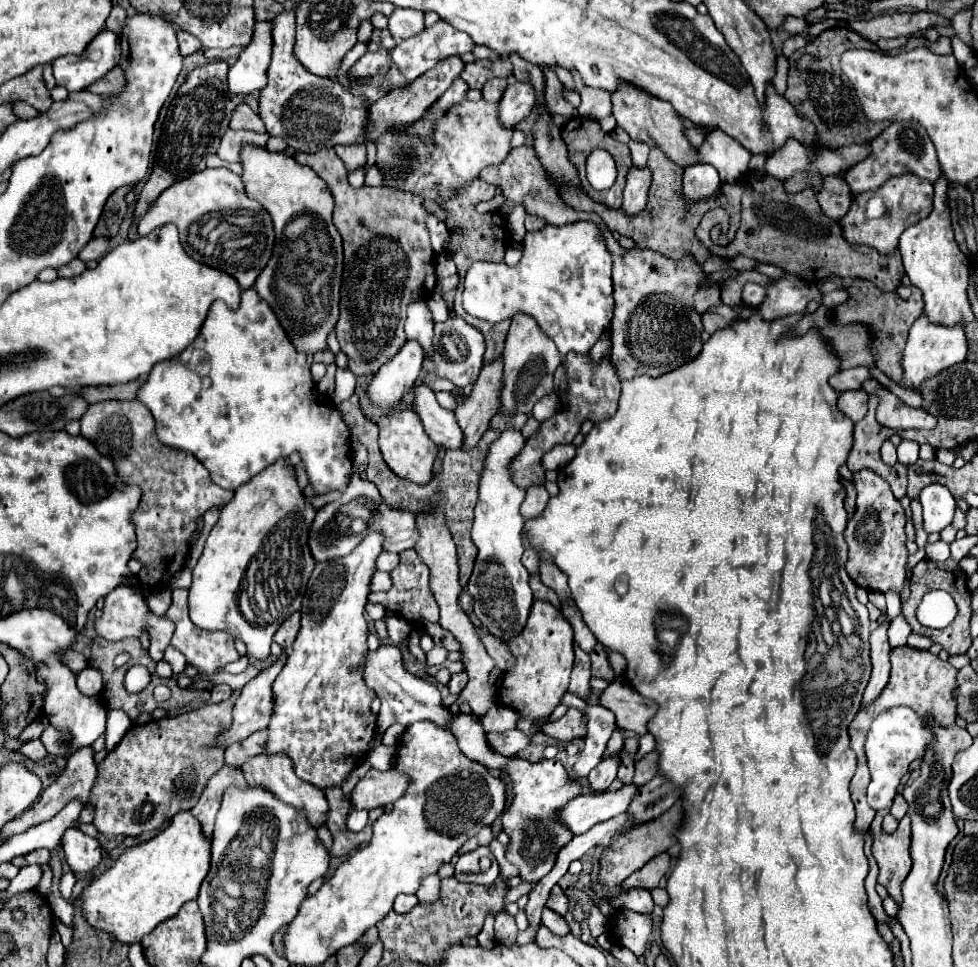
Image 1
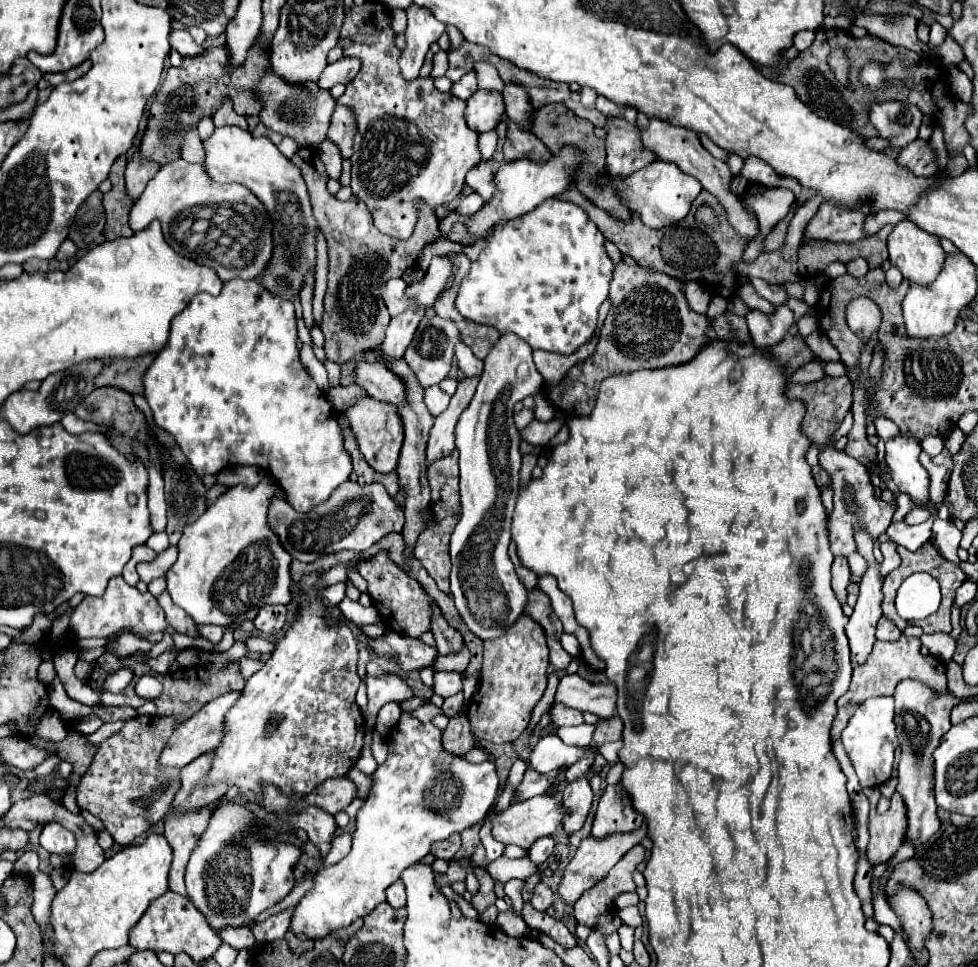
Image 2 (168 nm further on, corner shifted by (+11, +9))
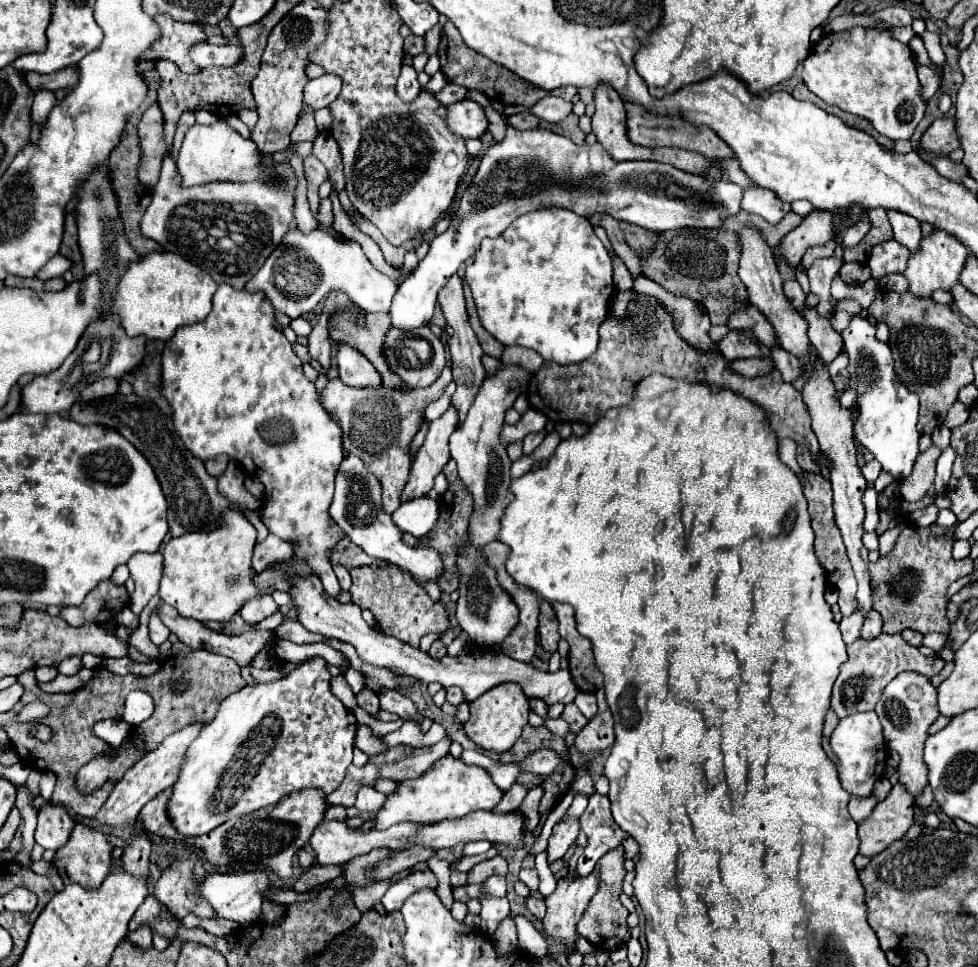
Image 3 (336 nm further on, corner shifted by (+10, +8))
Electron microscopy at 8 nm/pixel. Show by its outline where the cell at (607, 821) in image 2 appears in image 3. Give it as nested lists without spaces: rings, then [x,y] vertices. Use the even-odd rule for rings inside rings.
[[[594,793],[588,799],[586,811],[580,815],[580,827],[588,835],[588,845],[582,853],[582,857],[576,863],[574,877],[586,877],[594,869],[596,861],[608,853],[610,849],[616,849],[624,837],[628,837],[626,831],[622,831],[610,813],[610,801],[604,795]]]

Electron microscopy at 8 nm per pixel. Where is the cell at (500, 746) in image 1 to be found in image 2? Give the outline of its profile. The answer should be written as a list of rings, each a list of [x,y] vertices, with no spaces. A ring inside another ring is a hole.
[[[465,714],[451,718],[447,728],[443,730],[443,746],[445,746],[445,750],[449,750],[449,752],[453,752],[457,756],[465,756],[471,748],[475,748],[477,742],[479,740],[473,734],[469,718]]]

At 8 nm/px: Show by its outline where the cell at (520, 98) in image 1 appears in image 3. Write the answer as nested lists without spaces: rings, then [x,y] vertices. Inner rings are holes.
[[[462,99],[446,107],[446,125],[458,137],[478,139],[486,131],[488,121],[478,103],[470,99]]]

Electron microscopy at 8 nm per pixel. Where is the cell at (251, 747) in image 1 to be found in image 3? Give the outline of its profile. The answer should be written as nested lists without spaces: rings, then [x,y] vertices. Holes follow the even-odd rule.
[[[168,791],[160,793],[158,797],[154,797],[138,815],[138,823],[146,829],[146,833],[150,835],[158,835],[158,837],[166,837],[166,839],[174,839],[176,831],[170,823],[170,819],[166,817],[166,797]]]

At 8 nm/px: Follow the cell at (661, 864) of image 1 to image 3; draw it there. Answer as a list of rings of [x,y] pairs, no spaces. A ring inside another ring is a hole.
[[[612,849],[610,853],[606,853],[604,857],[598,859],[598,865],[596,865],[596,873],[600,875],[600,883],[598,883],[598,891],[596,895],[592,897],[584,917],[580,919],[578,923],[578,933],[588,939],[596,951],[612,951],[616,947],[620,947],[622,943],[626,943],[630,939],[630,929],[628,929],[628,923],[626,923],[626,917],[628,917],[628,911],[626,907],[620,903],[618,895],[622,891],[622,881],[624,881],[624,853],[622,849]]]

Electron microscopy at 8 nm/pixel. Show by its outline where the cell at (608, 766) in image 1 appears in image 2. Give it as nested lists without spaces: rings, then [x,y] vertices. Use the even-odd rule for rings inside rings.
[[[581,776],[575,782],[569,782],[563,790],[563,802],[571,810],[571,816],[565,820],[563,830],[567,834],[573,834],[583,826],[587,812],[591,808],[591,802],[593,802],[593,790],[589,786],[589,780]]]

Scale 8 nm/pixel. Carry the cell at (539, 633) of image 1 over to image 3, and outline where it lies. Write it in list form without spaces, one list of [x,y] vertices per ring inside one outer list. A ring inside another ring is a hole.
[[[502,683],[470,703],[470,719],[462,725],[462,729],[480,749],[492,753],[506,753],[518,741],[522,727],[528,723],[528,715],[530,715],[528,699],[522,693],[520,685]]]

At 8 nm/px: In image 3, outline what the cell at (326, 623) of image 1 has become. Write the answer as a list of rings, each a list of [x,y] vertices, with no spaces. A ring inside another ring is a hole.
[[[314,657],[314,659],[308,659],[302,667],[294,669],[292,673],[286,673],[284,679],[280,681],[274,681],[274,683],[258,683],[254,687],[244,687],[232,695],[228,695],[222,703],[220,703],[220,709],[214,717],[212,723],[204,725],[200,735],[196,737],[196,741],[188,747],[186,755],[184,755],[184,763],[180,765],[180,775],[178,775],[178,781],[172,785],[172,793],[168,797],[168,817],[170,817],[170,823],[174,825],[174,829],[180,833],[180,835],[186,835],[186,837],[194,837],[194,835],[204,835],[208,831],[212,831],[214,827],[222,825],[224,821],[232,819],[232,817],[238,817],[238,815],[246,815],[246,813],[252,813],[260,807],[268,807],[268,805],[274,805],[278,803],[284,795],[292,793],[292,791],[300,791],[300,789],[320,789],[324,793],[332,793],[344,779],[346,775],[346,769],[348,765],[352,763],[352,751],[354,751],[354,733],[356,733],[356,717],[330,693],[330,673],[326,669],[326,661],[322,657]]]

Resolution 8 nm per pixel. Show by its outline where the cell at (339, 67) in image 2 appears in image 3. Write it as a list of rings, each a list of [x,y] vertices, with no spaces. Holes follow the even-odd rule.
[[[324,73],[322,77],[308,81],[304,89],[304,109],[308,107],[312,111],[318,111],[322,107],[328,107],[338,97],[340,89],[342,89],[342,79],[330,73]]]

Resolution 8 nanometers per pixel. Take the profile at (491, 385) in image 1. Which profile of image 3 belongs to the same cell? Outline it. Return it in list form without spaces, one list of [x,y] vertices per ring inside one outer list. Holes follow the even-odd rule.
[[[450,407],[440,419],[430,423],[426,439],[412,463],[406,487],[402,489],[402,501],[412,501],[418,497],[426,497],[430,493],[430,489],[434,487],[434,477],[450,461],[448,437],[456,425],[458,425],[458,415],[454,407]]]

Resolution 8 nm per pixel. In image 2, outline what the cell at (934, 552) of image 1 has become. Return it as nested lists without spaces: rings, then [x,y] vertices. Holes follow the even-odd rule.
[[[931,508],[931,520],[917,524],[917,526],[909,526],[905,522],[893,522],[887,528],[887,534],[899,544],[905,546],[907,550],[919,550],[923,544],[927,544],[931,540],[931,524],[933,524],[933,514],[935,508]]]

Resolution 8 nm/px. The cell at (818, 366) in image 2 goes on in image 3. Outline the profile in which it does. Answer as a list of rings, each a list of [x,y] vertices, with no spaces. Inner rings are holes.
[[[774,347],[772,349],[772,361],[774,361],[776,369],[782,373],[782,379],[788,381],[788,383],[802,375],[800,373],[800,361],[792,353],[784,351],[782,347]]]

